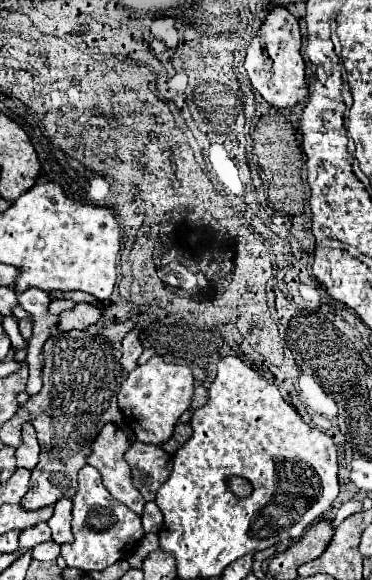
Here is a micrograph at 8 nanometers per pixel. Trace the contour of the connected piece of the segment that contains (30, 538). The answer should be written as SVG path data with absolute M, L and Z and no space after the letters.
M39 524L39 526L33 526L33 528L27 528L21 532L19 536L19 546L21 550L31 550L35 548L37 544L41 542L49 542L51 540L51 530L47 524Z

